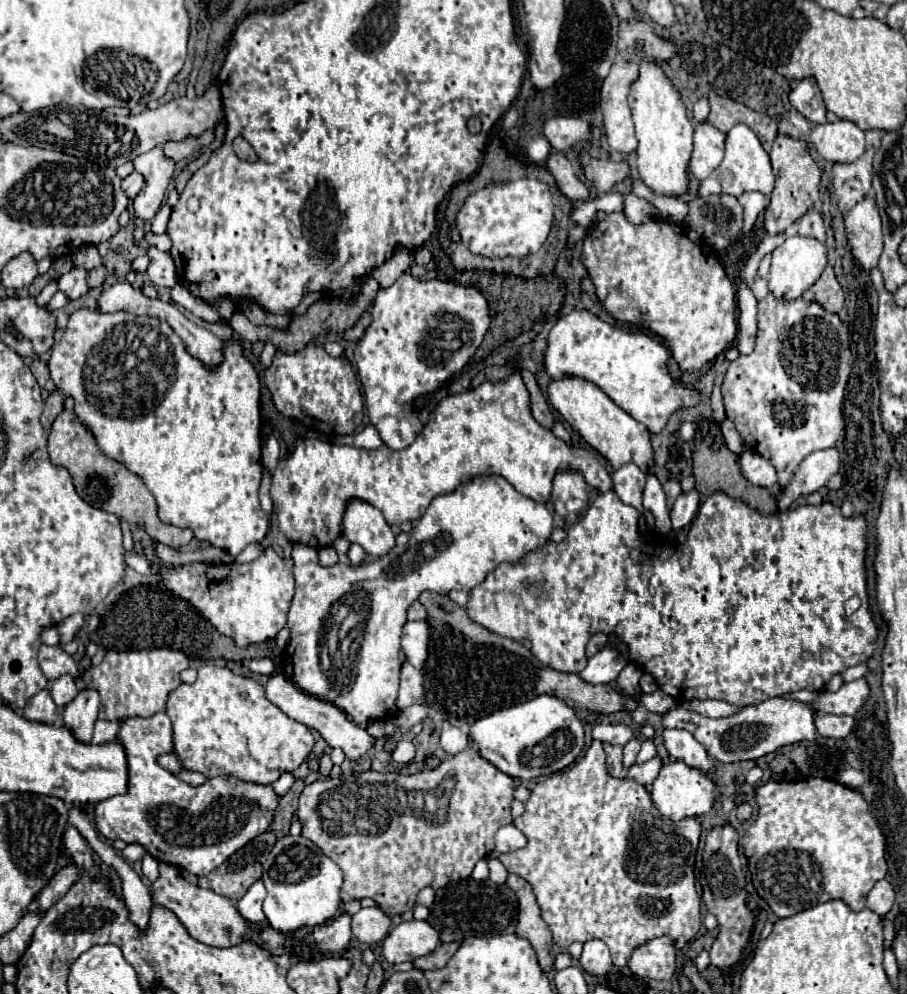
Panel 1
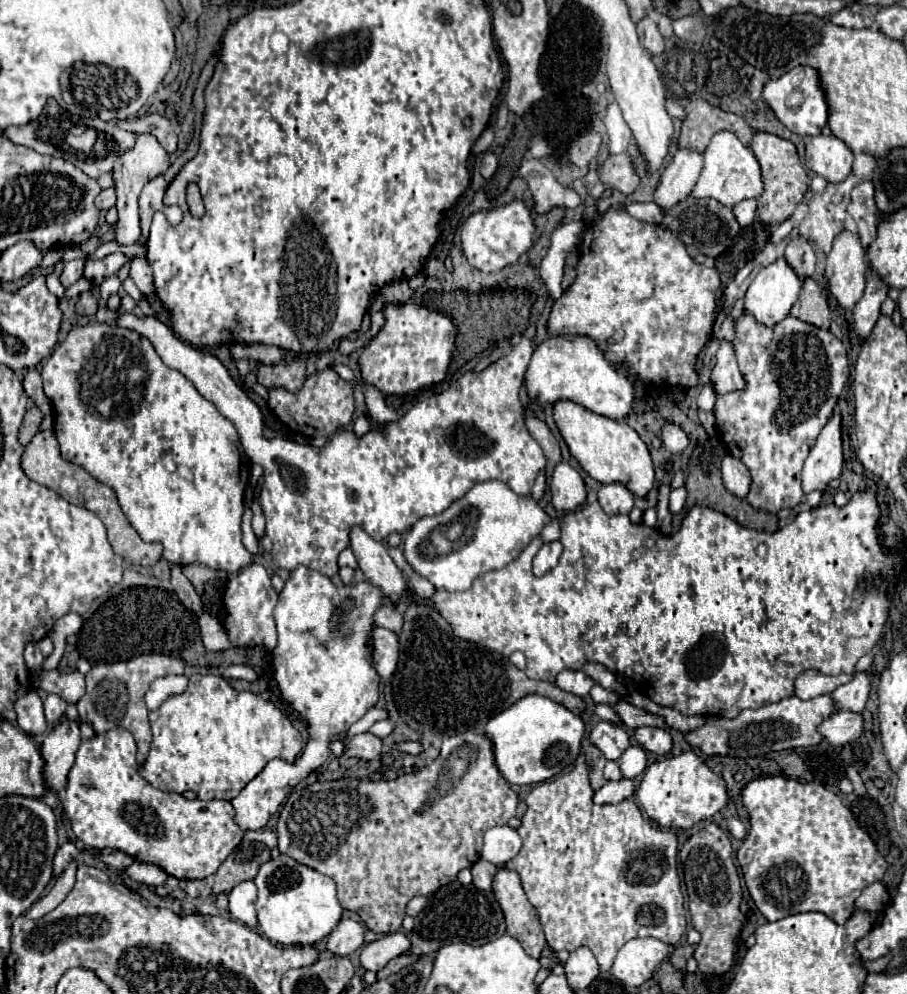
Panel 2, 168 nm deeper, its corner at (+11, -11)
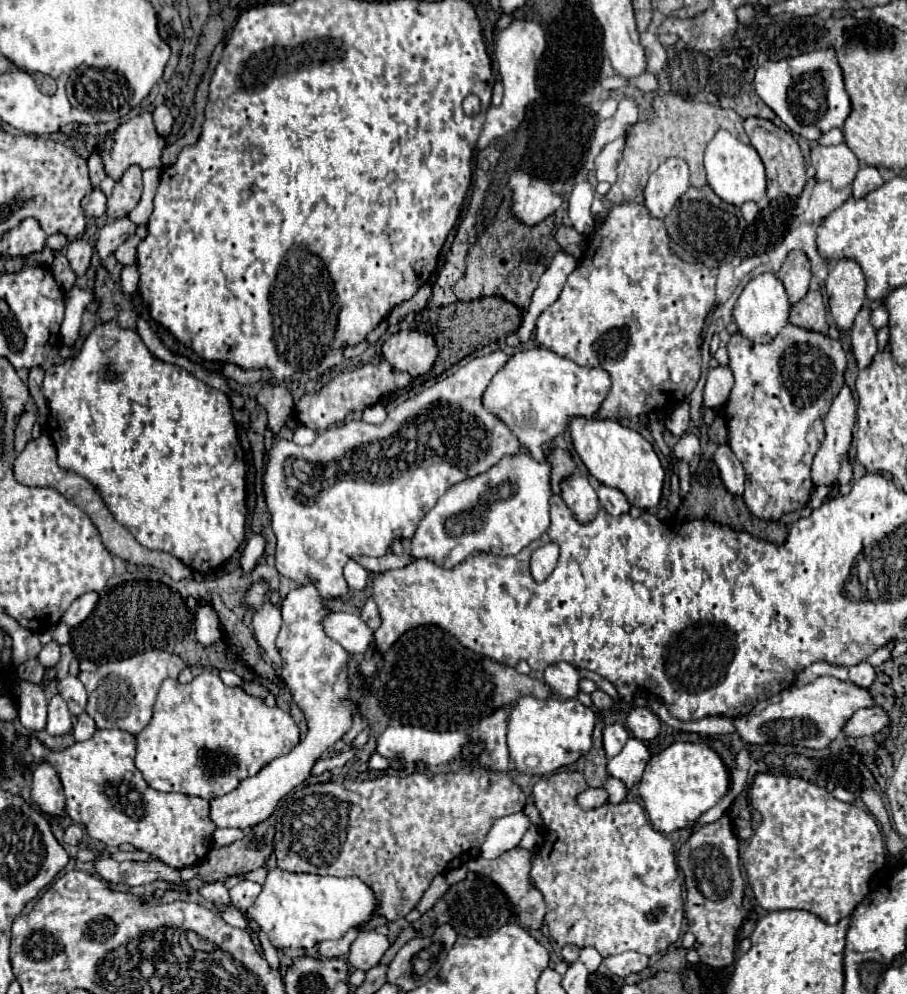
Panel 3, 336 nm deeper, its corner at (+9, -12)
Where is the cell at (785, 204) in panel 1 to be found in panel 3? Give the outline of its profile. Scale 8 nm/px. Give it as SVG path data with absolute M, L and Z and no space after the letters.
M745 119L743 123L745 133L751 139L751 145L757 149L765 171L767 171L767 197L769 199L777 199L777 197L787 197L791 201L797 201L797 197L801 195L803 187L805 187L805 159L801 155L799 143L793 139L791 133L775 127L771 121L767 119Z

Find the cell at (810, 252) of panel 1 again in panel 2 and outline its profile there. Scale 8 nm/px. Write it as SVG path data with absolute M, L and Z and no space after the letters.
M779 258L761 268L745 292L745 312L757 318L763 326L781 322L801 292L801 278L791 266Z

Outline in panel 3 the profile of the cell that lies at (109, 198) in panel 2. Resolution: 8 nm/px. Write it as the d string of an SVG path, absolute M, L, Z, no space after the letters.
M93 189L91 195L83 199L83 209L87 217L101 217L107 211L107 197L101 189Z

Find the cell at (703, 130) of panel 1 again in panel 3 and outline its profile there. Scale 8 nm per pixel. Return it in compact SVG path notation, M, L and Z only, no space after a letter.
M667 159L645 185L645 207L657 219L665 219L687 189L689 165L683 159Z

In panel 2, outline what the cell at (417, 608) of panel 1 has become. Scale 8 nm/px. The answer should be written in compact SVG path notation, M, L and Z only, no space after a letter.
M383 604L377 614L373 616L373 622L381 628L387 628L387 630L393 630L393 632L399 632L401 630L401 624L403 624L403 614L393 606L393 604Z

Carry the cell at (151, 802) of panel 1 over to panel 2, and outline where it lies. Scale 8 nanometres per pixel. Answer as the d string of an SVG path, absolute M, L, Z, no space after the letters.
M123 728L81 742L63 798L63 810L77 840L95 850L121 850L163 868L177 880L213 874L243 838L243 830L233 822L231 802L187 800L181 794L161 792L139 776L135 754L135 738Z

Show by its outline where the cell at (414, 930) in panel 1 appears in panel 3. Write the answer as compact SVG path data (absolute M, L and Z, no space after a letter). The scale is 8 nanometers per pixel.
M367 931L367 933L359 933L359 937L355 939L355 943L351 945L349 951L349 963L355 969L361 971L369 971L371 967L379 965L381 957L385 955L385 951L391 947L389 939L385 935L379 935L375 931Z

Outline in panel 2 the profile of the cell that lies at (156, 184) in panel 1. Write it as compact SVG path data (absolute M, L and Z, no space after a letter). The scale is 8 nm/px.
M137 134L135 138L135 146L125 150L125 154L121 154L113 166L113 182L115 182L115 192L117 192L117 210L119 210L119 220L115 224L115 242L129 246L135 244L141 236L139 230L139 194L141 188L145 186L145 182L149 182L153 176L163 174L169 168L169 154L165 152L165 148L157 142L157 138L153 138L153 134Z

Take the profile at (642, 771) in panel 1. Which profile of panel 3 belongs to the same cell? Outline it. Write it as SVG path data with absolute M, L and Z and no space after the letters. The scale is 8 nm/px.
M601 787L601 789L587 789L577 797L579 807L583 809L593 809L593 807L601 807L603 803L609 801L609 793Z

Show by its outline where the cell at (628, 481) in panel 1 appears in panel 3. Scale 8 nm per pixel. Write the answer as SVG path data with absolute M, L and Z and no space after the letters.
M601 485L599 491L599 505L613 517L619 517L623 513L629 513L631 509L631 503L627 501L627 497L619 491L619 489L613 489L613 487L607 487L607 485Z

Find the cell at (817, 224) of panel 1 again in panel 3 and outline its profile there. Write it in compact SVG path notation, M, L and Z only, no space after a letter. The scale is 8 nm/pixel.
M793 249L787 253L777 275L783 281L783 285L787 287L787 295L791 299L791 303L797 303L799 299L803 299L803 295L809 289L809 281L813 277L811 263L809 263L807 255L799 249Z

